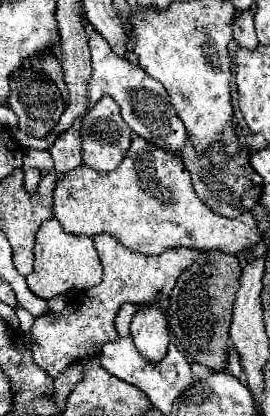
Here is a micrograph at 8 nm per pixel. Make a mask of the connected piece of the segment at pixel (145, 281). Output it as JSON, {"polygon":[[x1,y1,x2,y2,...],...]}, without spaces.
{"polygon":[[98,235,94,239,100,263,102,263,102,281,92,289,80,291,70,299,68,307,62,313,46,313,34,319,30,329,30,349,34,363,42,367,50,377,66,371,70,361,82,361,84,357,98,357,106,341,116,341,118,333,114,329,114,317,122,303,160,303,168,299,178,275,192,263,208,263,208,257,202,251,176,247,168,249,162,255,146,257,122,247,116,239]]}

